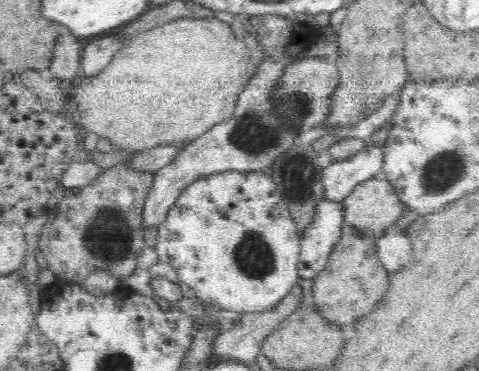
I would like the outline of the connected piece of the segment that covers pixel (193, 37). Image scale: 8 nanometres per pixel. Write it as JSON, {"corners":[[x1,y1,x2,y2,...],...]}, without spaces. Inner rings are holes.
{"corners":[[215,16,201,19,184,17,147,26,147,30,130,36,133,40,113,56,109,66,103,68,98,76,87,78,80,75,77,78,73,92,77,94,74,101,78,113,74,122,81,124,87,133,111,140,114,149,121,146,121,149,137,151,159,144,185,146,215,124,234,118,237,94,242,92,249,77,249,51,245,43,239,42,233,34,232,27]]}

